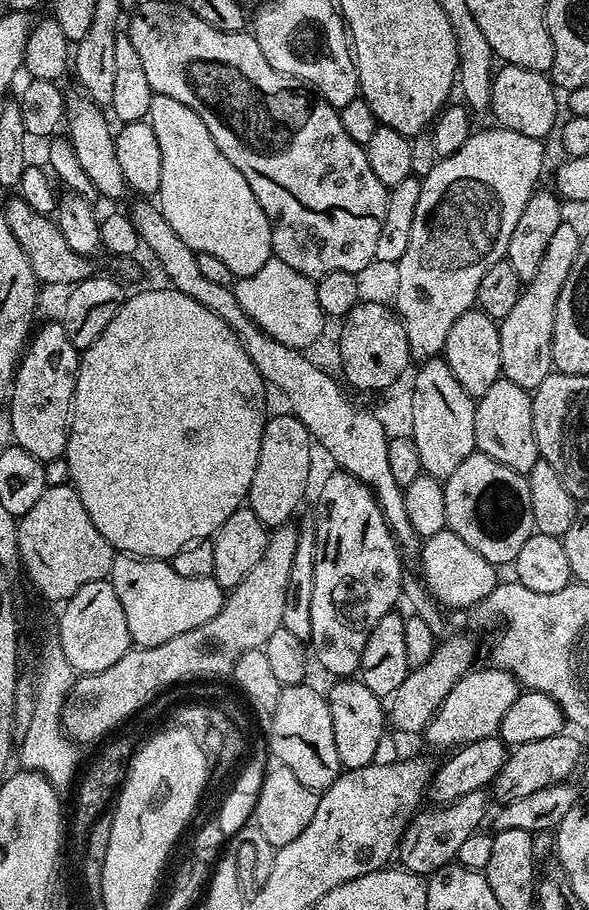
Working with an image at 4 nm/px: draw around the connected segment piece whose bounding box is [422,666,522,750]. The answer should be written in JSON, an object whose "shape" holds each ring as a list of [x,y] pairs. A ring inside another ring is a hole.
{"shape":[[[495,666],[487,667],[474,668],[461,676],[453,690],[450,690],[435,718],[422,734],[430,745],[450,750],[470,741],[478,741],[479,738],[490,737],[499,731],[503,715],[517,701],[522,688],[508,671]]]}

